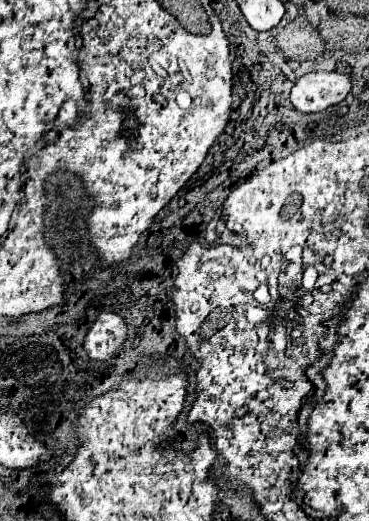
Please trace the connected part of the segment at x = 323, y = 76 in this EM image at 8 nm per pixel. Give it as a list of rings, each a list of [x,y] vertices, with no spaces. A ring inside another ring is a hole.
[[[338,72],[304,74],[290,92],[290,102],[298,112],[322,112],[340,104],[350,92],[350,78]]]

